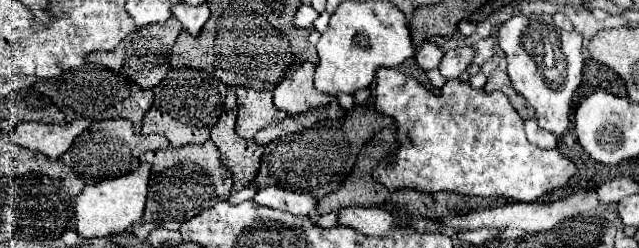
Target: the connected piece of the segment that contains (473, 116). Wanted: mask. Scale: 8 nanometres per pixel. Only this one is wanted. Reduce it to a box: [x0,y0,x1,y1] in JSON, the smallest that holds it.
[373,69,575,201]

